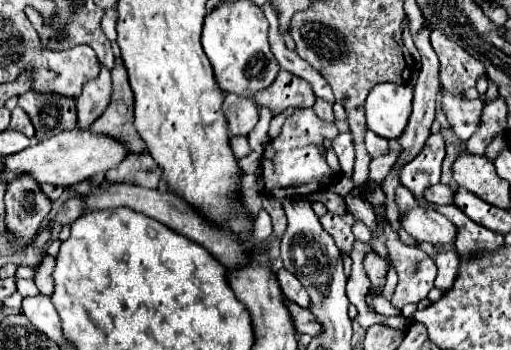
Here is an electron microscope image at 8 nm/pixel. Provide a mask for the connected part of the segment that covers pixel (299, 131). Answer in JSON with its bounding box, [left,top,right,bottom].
[262,110,338,196]

